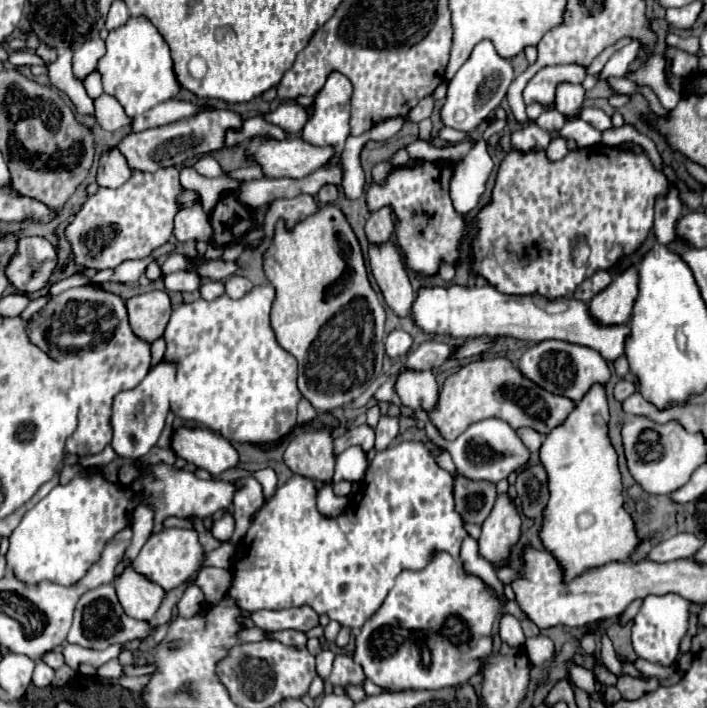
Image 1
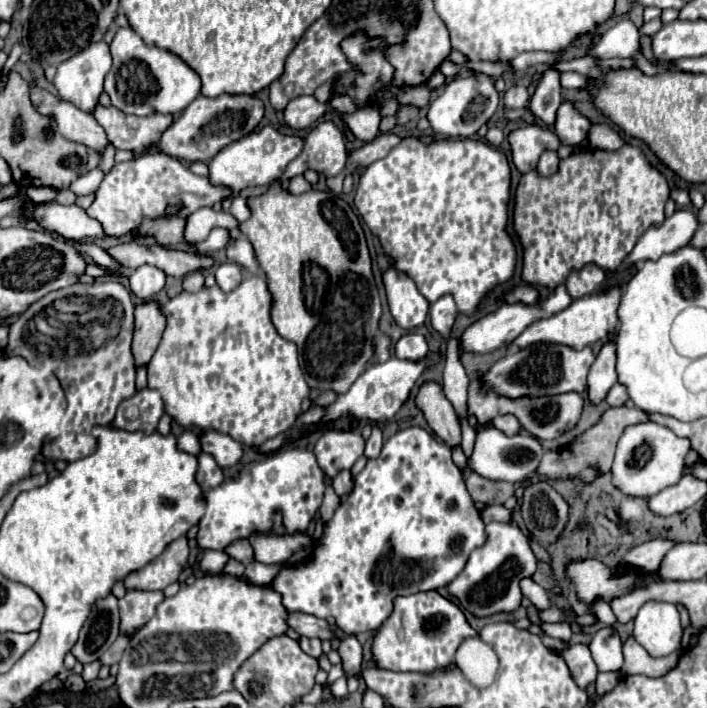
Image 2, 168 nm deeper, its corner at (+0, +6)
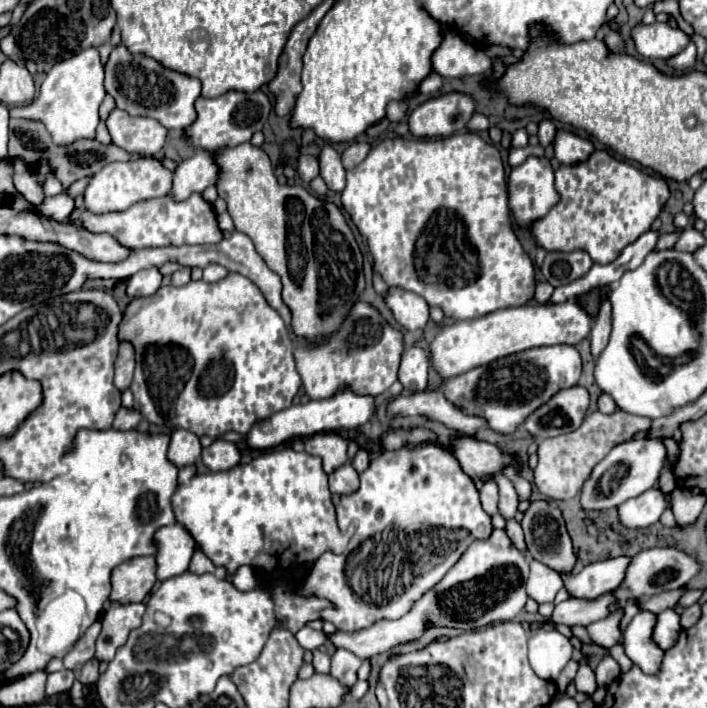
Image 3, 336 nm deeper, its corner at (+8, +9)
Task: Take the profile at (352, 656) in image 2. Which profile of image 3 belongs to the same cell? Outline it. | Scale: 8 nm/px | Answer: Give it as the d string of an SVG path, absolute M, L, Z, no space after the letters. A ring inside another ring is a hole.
M337 648L337 652L331 658L331 676L343 686L351 688L357 682L357 670L361 666L361 658L351 654L349 650Z

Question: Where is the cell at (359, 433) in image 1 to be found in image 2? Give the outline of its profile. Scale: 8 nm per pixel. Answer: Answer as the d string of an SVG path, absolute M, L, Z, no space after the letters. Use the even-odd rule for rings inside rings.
M329 429L315 443L315 457L319 467L333 479L339 471L351 469L353 463L363 455L365 439L359 431L335 431Z

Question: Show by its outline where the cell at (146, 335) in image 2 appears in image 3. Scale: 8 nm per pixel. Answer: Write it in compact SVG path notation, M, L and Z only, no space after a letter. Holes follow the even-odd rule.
M123 342L119 346L119 356L115 360L115 388L119 392L127 390L131 380L133 380L133 370L135 370L135 352L129 342Z

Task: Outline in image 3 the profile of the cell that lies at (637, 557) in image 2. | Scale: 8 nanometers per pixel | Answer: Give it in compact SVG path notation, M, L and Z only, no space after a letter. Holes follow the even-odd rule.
M621 556L621 558L611 558L605 562L589 564L579 574L562 574L565 590L571 598L595 600L601 594L607 594L621 584L629 562L631 558Z

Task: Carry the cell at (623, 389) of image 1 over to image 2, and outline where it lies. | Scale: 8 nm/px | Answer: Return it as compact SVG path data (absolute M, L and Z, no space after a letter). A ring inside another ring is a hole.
M613 385L611 387L611 391L609 391L609 395L607 395L607 403L611 405L611 407L619 407L619 405L625 405L627 403L627 387L625 385Z

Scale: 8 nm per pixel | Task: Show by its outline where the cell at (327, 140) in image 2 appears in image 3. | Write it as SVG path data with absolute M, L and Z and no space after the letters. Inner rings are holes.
M327 144L321 150L319 164L321 164L321 178L325 180L327 188L333 190L333 192L343 192L343 188L345 188L345 168L341 164L339 152L331 144Z

